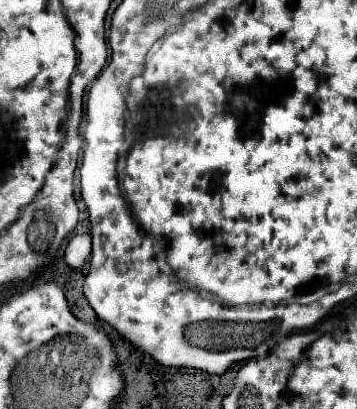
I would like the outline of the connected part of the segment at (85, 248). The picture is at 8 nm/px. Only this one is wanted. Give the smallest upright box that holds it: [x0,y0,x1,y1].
[65,234,91,268]

